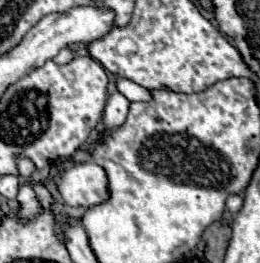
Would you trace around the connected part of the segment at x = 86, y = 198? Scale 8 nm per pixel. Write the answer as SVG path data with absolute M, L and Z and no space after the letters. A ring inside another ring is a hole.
M96 162L70 166L60 176L58 192L68 206L98 206L110 196L106 170Z

